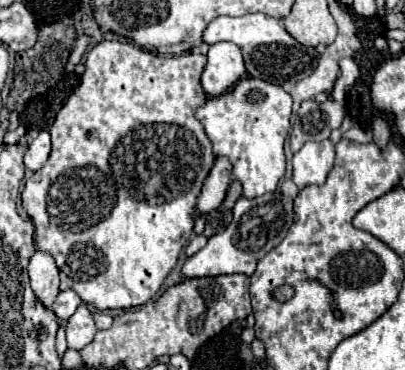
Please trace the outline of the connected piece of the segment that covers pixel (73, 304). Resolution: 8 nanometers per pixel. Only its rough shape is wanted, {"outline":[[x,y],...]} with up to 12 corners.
{"outline":[[73,289],[59,291],[51,305],[57,319],[69,319],[81,303]]}

